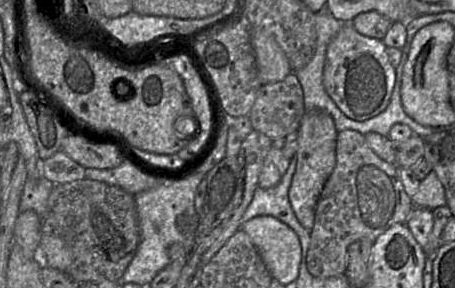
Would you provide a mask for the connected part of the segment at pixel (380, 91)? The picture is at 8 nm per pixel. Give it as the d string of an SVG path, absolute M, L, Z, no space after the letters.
M344 23L327 46L323 68L323 85L337 107L350 119L364 121L386 109L394 88L396 70L390 63L386 46L382 39L364 36L357 32L350 23Z

